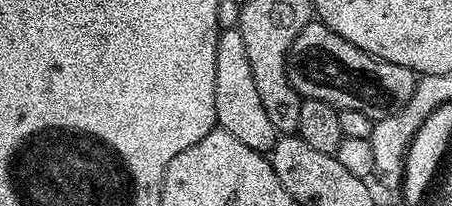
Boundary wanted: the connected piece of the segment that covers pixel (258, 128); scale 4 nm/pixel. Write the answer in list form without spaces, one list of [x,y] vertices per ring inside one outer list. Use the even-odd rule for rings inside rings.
[[[221,30],[215,44],[215,116],[217,126],[231,132],[235,140],[247,144],[255,152],[268,155],[279,137],[275,124],[271,124],[267,111],[259,101],[259,92],[255,88],[255,72],[251,72],[251,63],[247,57],[247,48],[243,44],[243,36],[238,30]]]

